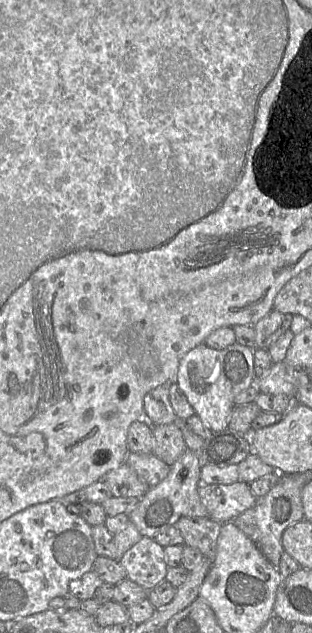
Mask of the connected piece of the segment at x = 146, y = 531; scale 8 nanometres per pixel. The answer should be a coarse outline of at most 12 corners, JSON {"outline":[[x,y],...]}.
{"outline":[[186,449],[129,511],[153,538],[181,517],[208,517],[202,461]]}

